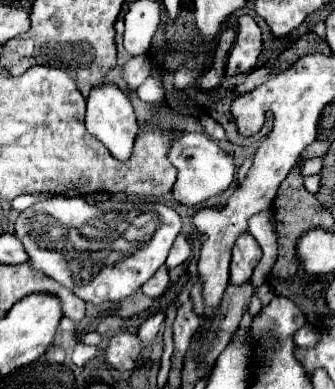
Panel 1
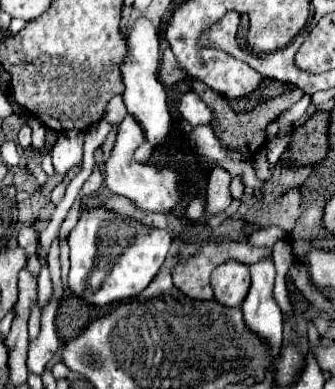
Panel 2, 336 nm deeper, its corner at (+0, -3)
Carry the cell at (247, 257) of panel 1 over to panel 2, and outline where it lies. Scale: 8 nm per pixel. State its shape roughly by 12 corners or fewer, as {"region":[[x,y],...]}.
{"region":[[227,261],[211,275],[215,299],[239,307],[249,293],[249,267]]}

